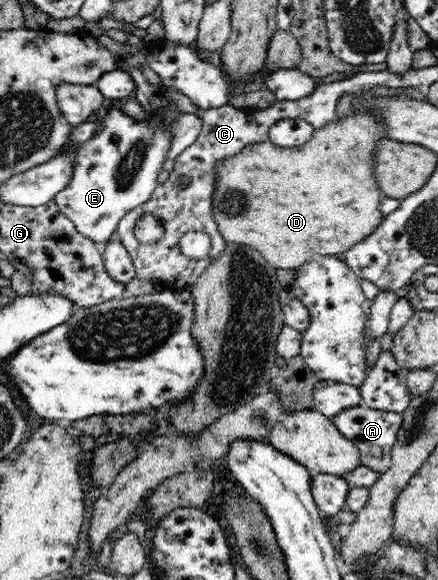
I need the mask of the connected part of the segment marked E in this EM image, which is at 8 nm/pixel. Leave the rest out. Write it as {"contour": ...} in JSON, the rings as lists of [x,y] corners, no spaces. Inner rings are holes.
{"contour":[[[111,109],[101,120],[99,132],[80,145],[72,178],[54,200],[60,212],[76,225],[82,236],[87,236],[100,247],[108,244],[120,220],[151,198],[159,186],[158,174],[163,171],[172,147],[172,120],[178,120],[180,116],[182,111],[166,109],[157,117],[135,120],[122,109]],[[157,123],[160,123],[160,128],[153,128]],[[114,136],[119,139],[114,140]]]}

